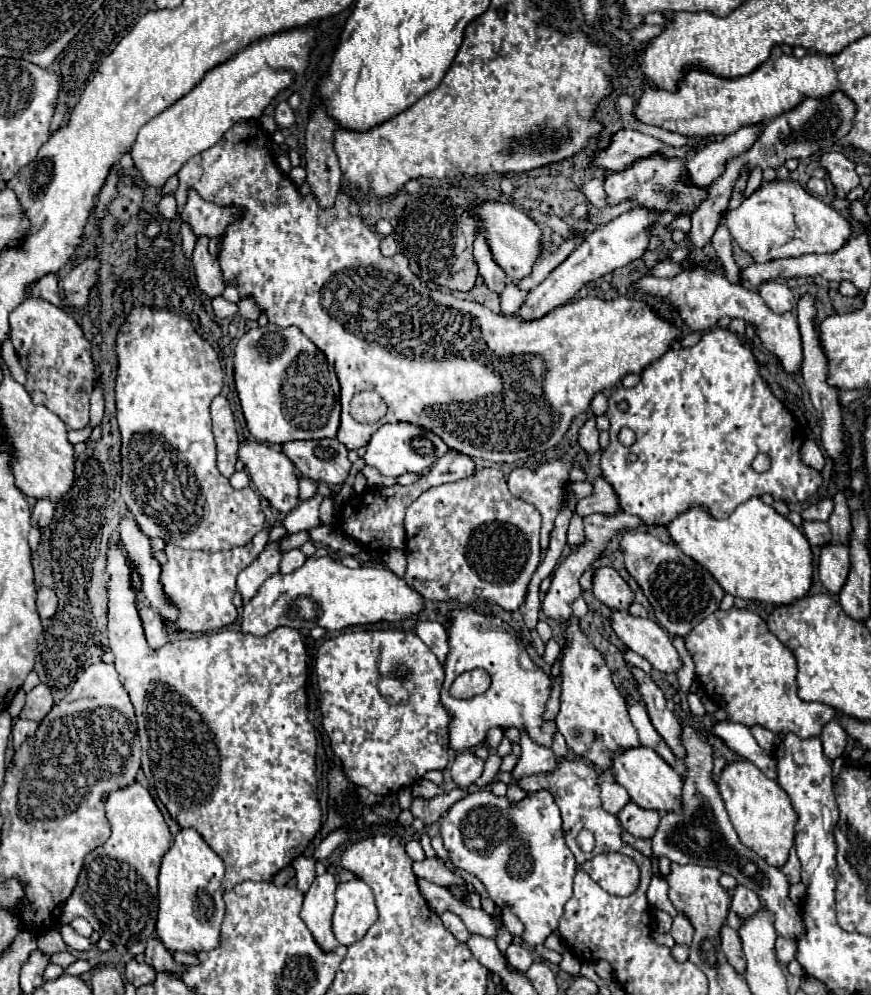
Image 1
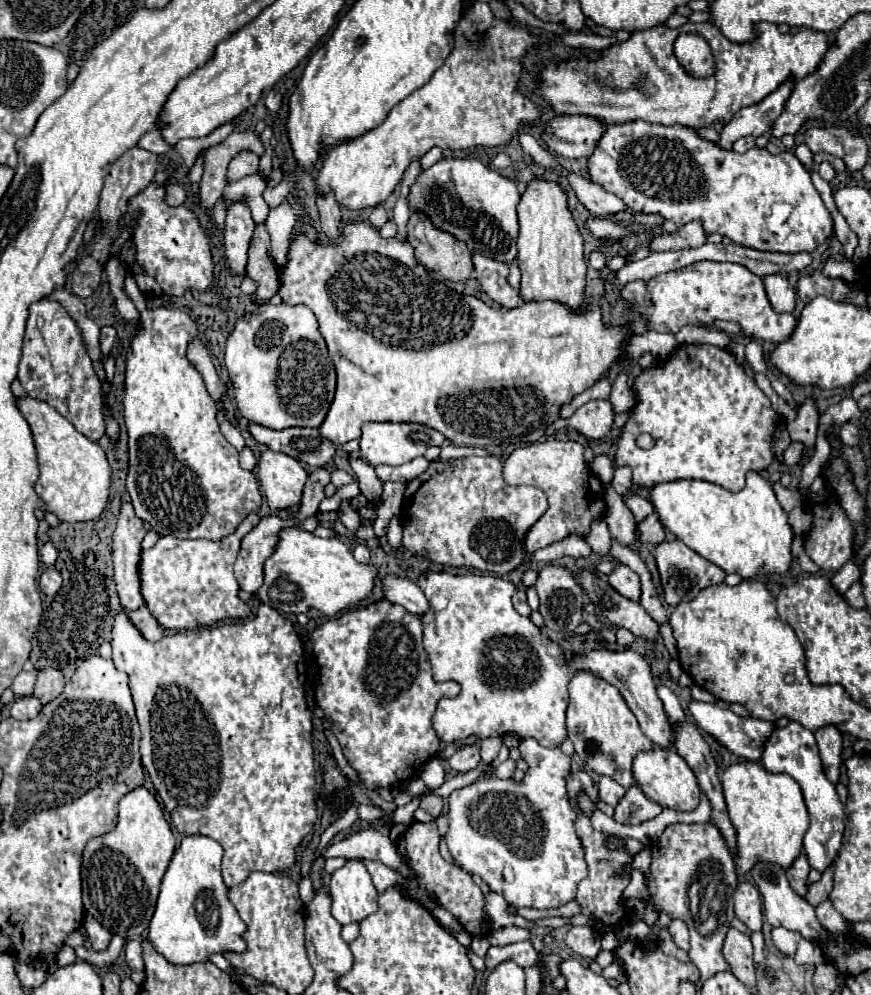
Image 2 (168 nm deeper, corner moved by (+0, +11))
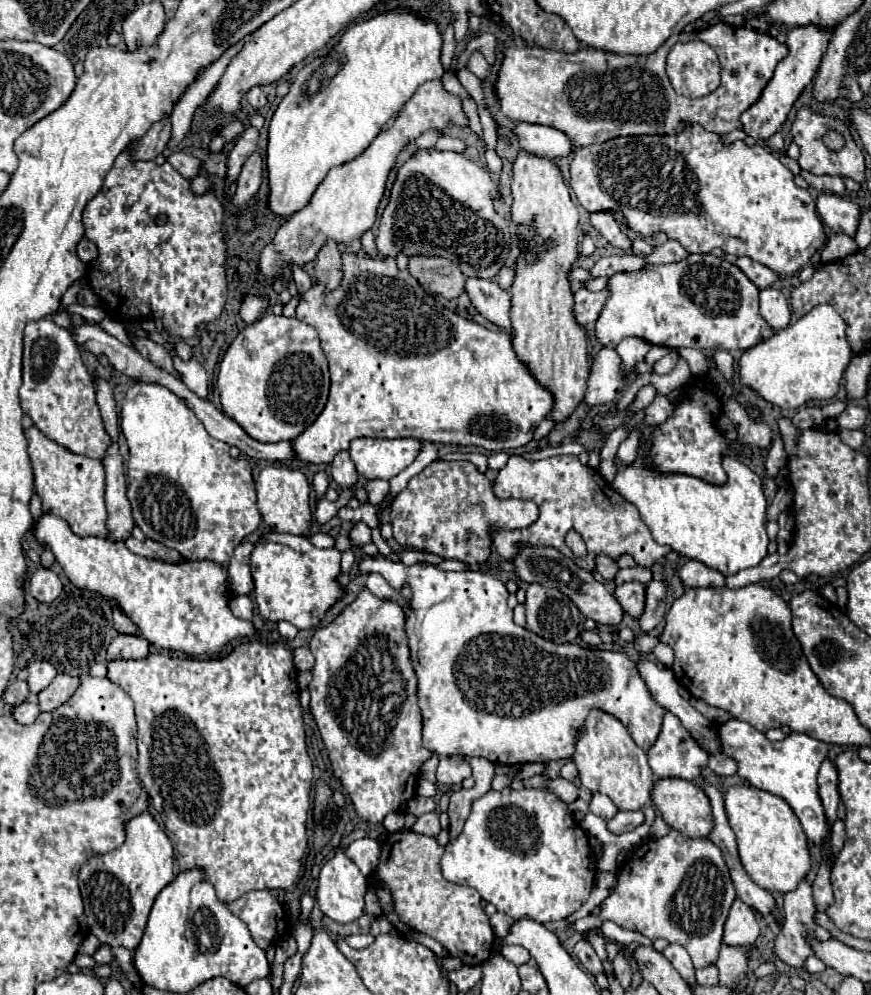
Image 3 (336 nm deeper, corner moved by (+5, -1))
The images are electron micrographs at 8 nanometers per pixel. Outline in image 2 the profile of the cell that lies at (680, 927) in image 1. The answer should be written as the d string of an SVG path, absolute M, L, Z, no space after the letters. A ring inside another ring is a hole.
M672 920L672 924L670 924L668 932L672 934L674 944L676 944L678 948L682 948L682 950L686 950L686 952L688 952L690 944L688 944L688 928L686 928L686 924L684 924L682 920Z

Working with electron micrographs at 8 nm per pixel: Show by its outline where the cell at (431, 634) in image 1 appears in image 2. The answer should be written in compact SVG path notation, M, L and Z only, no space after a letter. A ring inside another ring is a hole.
M386 574L382 578L382 588L384 588L384 596L394 602L394 604L402 604L408 612L422 616L422 612L426 612L428 608L428 600L424 596L424 592L418 588L416 582L396 576L396 574Z

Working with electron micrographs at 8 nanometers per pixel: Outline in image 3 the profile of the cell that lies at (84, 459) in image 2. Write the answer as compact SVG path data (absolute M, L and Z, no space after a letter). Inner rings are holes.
M37 426L27 428L25 436L35 474L35 492L43 502L43 512L65 520L77 536L107 536L103 464L89 456L75 454L55 440L49 440Z

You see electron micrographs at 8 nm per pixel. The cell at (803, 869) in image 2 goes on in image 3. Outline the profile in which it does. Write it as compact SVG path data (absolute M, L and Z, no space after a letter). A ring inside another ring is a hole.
M805 878L795 890L783 894L783 910L785 922L775 938L773 952L787 966L803 966L805 958L813 954L805 940L805 934L815 932L819 940L827 940L831 936L829 930L817 926L813 920L815 904L811 896L811 884Z

